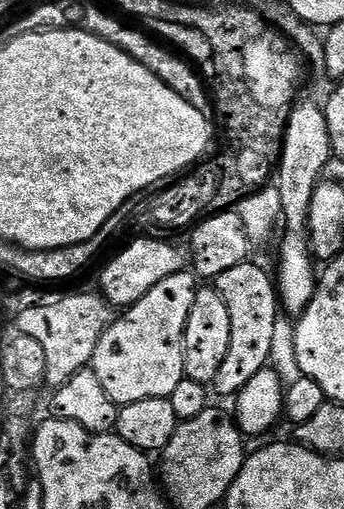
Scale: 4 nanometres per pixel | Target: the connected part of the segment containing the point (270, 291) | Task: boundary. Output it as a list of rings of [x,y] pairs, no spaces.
[[[253,261],[241,262],[236,268],[228,268],[216,280],[218,295],[224,300],[224,308],[228,308],[228,320],[232,323],[232,340],[228,340],[228,356],[224,356],[224,364],[220,364],[220,372],[216,372],[216,380],[212,383],[215,395],[222,398],[233,399],[242,391],[244,384],[256,376],[256,372],[267,369],[270,353],[272,352],[272,336],[276,332],[276,324],[280,317],[280,299],[276,289],[276,282],[258,266],[253,266]]]

